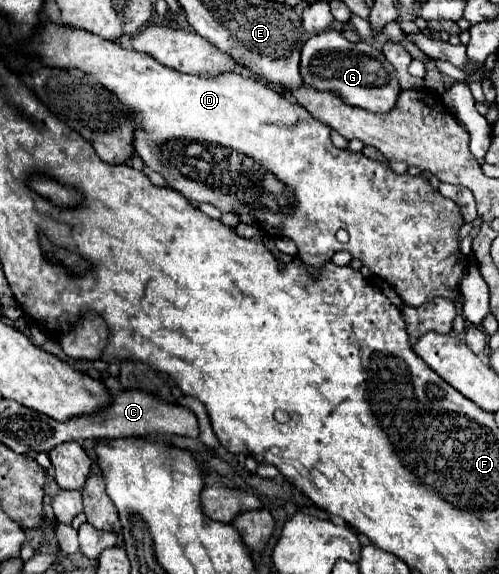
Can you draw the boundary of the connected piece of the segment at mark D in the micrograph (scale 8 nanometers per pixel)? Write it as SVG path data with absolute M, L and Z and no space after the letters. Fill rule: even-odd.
M51 22L37 30L33 42L25 46L25 52L41 58L47 66L79 68L117 94L133 110L133 120L139 126L135 130L135 152L147 168L159 172L169 188L193 204L209 202L221 212L251 214L273 238L291 238L297 244L297 256L315 278L335 252L347 250L375 276L387 280L407 306L417 308L437 296L455 302L461 296L459 280L465 268L465 256L459 250L459 228L463 226L459 206L441 196L425 176L395 174L387 164L369 160L361 152L335 148L329 126L315 120L303 106L287 100L271 86L241 72L229 72L217 78L181 74L133 48L121 48L117 42L101 40L85 30L55 26ZM339 228L349 232L347 244L337 242L335 232Z

